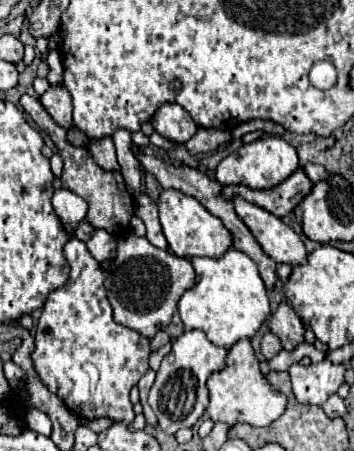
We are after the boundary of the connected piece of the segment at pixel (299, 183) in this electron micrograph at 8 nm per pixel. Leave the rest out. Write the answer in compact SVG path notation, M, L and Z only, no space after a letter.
M298 168L292 176L288 176L282 184L270 188L270 190L252 190L246 186L224 186L222 196L232 200L236 196L242 196L244 200L272 212L274 216L282 218L288 212L294 210L294 206L312 190L310 178L304 174L302 168Z

